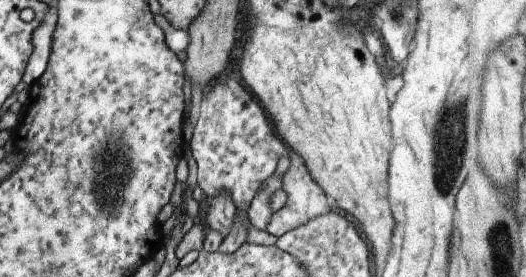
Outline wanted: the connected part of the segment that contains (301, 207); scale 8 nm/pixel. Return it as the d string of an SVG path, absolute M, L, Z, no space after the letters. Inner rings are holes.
M289 149L287 157L291 160L290 167L283 175L283 191L287 193L287 201L282 209L277 213L273 213L268 227L265 231L272 236L281 238L286 233L305 225L305 222L313 221L313 218L321 217L329 213L333 205L327 201L325 191L313 181L313 177L309 173L303 158L295 151Z

